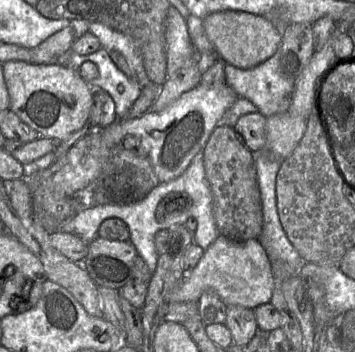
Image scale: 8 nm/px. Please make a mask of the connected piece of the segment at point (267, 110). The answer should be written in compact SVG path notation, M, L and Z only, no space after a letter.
M280 47L273 56L253 68L241 69L225 63L223 70L227 85L238 94L239 98L225 112L218 124L234 127L241 116L249 113L259 112L268 118L274 114L287 112L294 83L288 80L281 71Z

